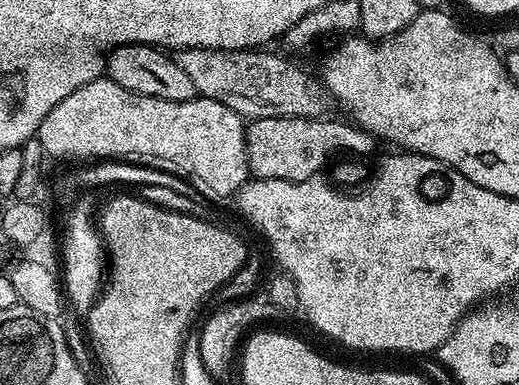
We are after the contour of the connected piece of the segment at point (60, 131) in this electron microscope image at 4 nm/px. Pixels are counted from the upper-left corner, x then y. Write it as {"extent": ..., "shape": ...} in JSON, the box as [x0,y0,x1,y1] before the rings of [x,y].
{"extent":[37,79,249,201],"shape":[[[100,79],[85,83],[85,87],[77,87],[73,95],[65,95],[65,99],[61,99],[61,103],[57,103],[57,107],[45,115],[37,134],[37,142],[48,158],[60,157],[66,163],[94,163],[100,159],[110,159],[143,165],[187,181],[200,198],[223,201],[226,197],[234,198],[249,180],[246,134],[244,118],[229,111],[225,103],[217,103],[198,95],[188,101],[157,99],[125,91],[125,87],[109,79]]]}

